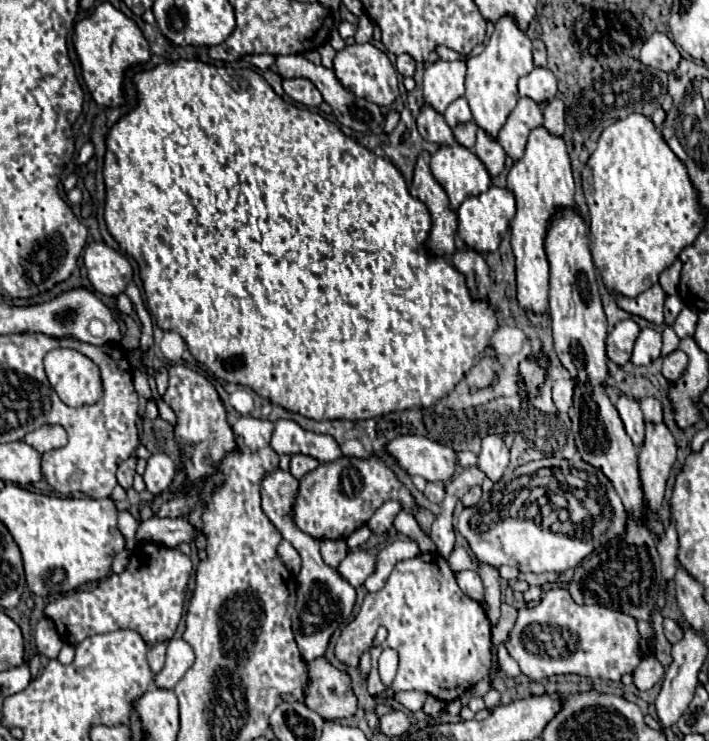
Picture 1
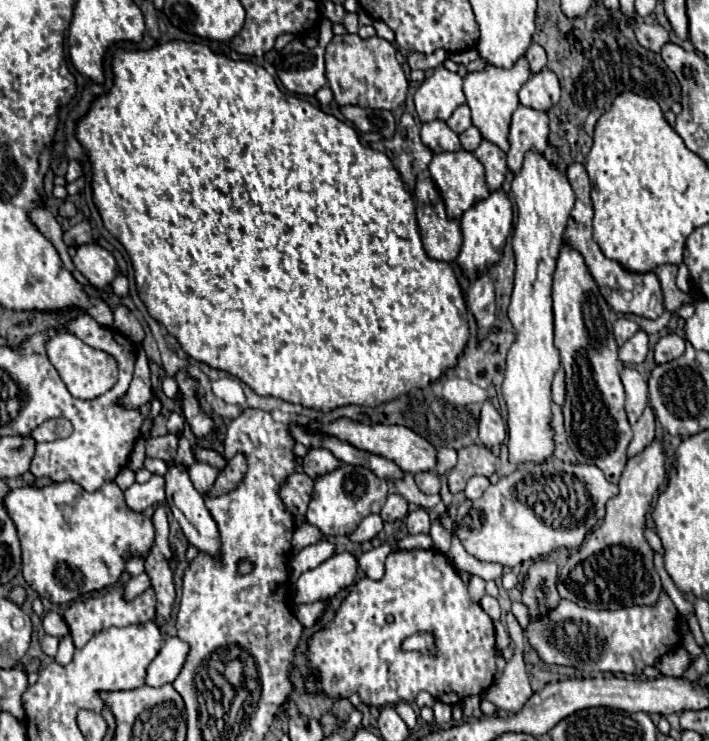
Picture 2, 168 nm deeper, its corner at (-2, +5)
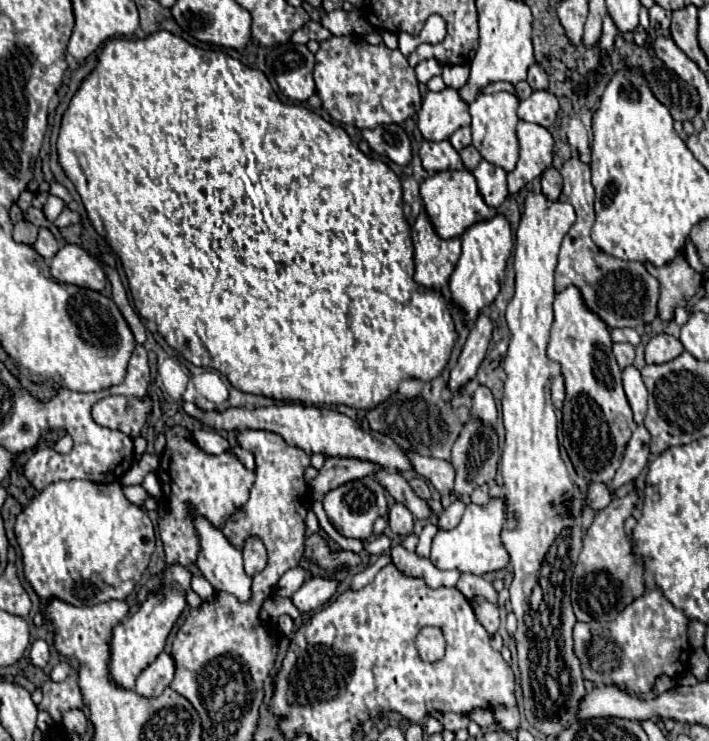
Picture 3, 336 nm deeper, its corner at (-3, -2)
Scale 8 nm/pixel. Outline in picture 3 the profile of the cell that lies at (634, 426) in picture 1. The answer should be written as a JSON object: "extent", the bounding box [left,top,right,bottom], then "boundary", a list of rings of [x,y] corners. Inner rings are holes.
{"extent":[622,367,648,425],"boundary":[[[626,367],[622,371],[622,381],[624,381],[624,391],[630,401],[630,407],[634,411],[634,421],[640,425],[646,415],[646,401],[648,401],[648,391],[646,385],[640,377],[640,371],[636,367]]]}

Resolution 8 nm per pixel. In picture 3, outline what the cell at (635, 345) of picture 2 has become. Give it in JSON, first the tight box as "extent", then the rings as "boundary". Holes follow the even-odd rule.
{"extent":[612,343,634,369],"boundary":[[[614,343],[612,351],[614,351],[614,357],[616,357],[620,369],[632,365],[632,361],[634,361],[634,347],[630,347],[630,343]]]}

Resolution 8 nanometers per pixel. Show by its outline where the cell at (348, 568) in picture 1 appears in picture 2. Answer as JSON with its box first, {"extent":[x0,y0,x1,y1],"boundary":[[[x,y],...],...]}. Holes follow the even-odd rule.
{"extent":[293,552,359,604],"boundary":[[[351,552],[331,556],[325,564],[299,576],[293,586],[295,604],[309,604],[339,594],[341,590],[355,584],[357,570],[359,562]]]}

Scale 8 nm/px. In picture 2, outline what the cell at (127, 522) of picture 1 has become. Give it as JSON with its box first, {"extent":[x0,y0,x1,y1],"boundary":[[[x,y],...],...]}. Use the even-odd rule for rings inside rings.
{"extent":[125,476,165,512],"boundary":[[[153,476],[145,484],[133,484],[125,490],[125,502],[133,512],[143,512],[165,500],[165,480],[163,476]]]}

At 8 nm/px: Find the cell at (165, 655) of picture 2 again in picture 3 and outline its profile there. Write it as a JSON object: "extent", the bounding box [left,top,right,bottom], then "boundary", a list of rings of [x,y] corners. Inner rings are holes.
{"extent":[134,653,174,697],"boundary":[[[160,653],[154,663],[150,663],[138,677],[134,691],[142,697],[158,697],[174,679],[174,659],[168,653]]]}

